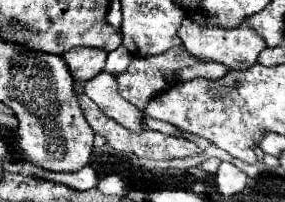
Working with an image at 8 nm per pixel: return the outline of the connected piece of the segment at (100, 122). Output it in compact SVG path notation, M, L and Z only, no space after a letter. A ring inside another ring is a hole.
M79 92L77 98L79 98L79 106L81 106L81 110L85 112L85 118L87 118L89 126L93 128L93 132L95 132L95 134L101 134L101 136L107 140L107 144L109 144L111 148L115 148L117 152L135 154L135 156L139 156L139 158L185 158L185 156L197 156L197 154L201 152L199 146L197 146L195 142L185 140L185 138L165 136L165 134L161 134L161 132L153 132L153 130L131 132L131 130L123 128L121 124L117 124L115 120L107 118L107 116L99 110L99 106L93 104L93 102L87 98L85 92Z

